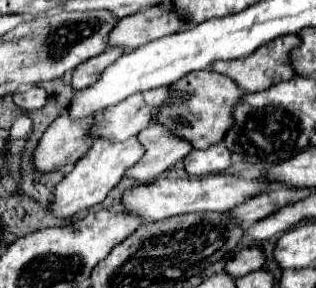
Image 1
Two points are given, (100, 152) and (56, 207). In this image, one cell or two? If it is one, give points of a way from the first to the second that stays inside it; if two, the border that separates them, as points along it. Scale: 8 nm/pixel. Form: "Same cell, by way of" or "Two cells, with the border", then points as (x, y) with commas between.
Same cell, by way of (76, 178)

